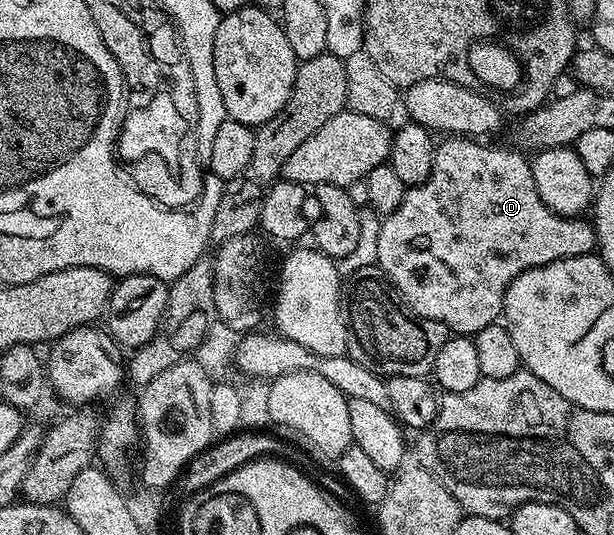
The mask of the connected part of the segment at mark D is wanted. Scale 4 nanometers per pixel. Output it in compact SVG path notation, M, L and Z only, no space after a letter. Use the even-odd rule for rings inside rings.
M448 136L443 139L434 152L434 168L430 168L430 176L417 186L409 186L402 196L402 204L393 214L387 215L380 223L378 232L378 256L377 263L386 275L389 282L400 291L400 297L408 303L408 307L424 318L440 322L444 327L456 336L474 336L482 328L493 325L504 313L504 297L506 288L522 272L530 268L538 268L550 264L554 260L573 258L583 254L593 253L597 249L596 229L591 221L577 216L567 218L542 204L542 196L538 196L538 188L534 188L534 176L532 175L531 161L523 158L516 150L503 150L500 146L487 146L487 141L477 140L472 136Z

